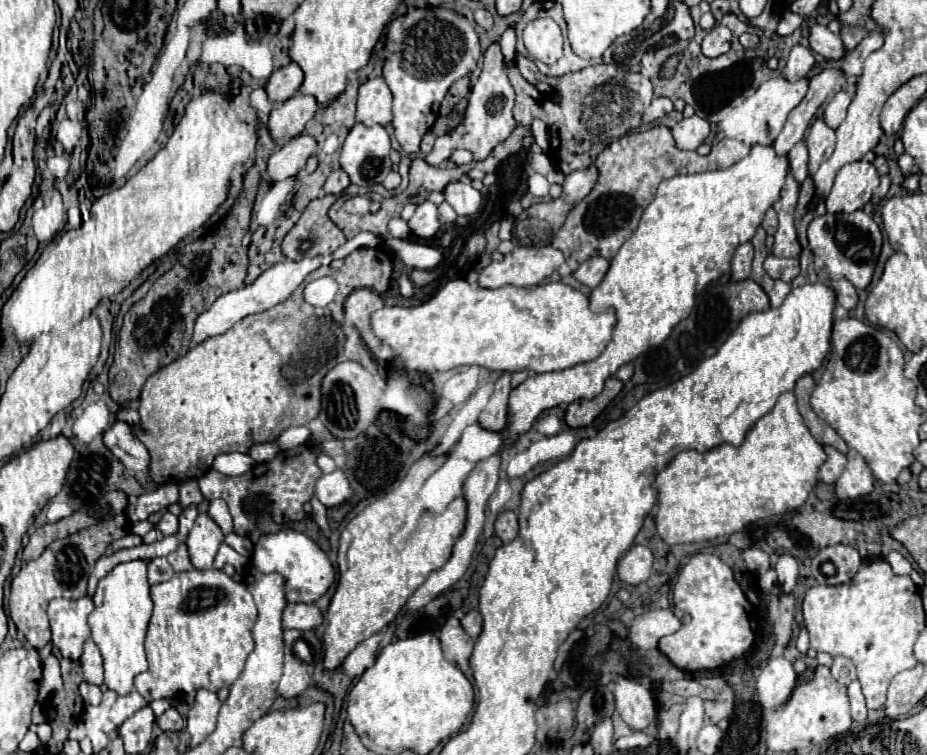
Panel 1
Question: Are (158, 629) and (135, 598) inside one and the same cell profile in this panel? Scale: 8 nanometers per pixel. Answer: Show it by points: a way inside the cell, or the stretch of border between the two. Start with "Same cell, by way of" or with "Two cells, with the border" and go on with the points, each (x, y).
Two cells, with the border (135, 690), (133, 684), (134, 677), (147, 671), (149, 667), (144, 643), (153, 613), (153, 601), (150, 595), (151, 585)

